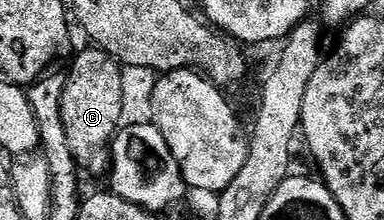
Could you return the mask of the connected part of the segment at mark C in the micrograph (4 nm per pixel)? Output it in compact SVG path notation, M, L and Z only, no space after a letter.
M89 47L82 49L74 57L66 73L64 103L60 111L64 115L64 132L68 134L68 147L76 159L79 170L105 174L110 167L110 147L121 125L123 110L123 66L103 49Z

